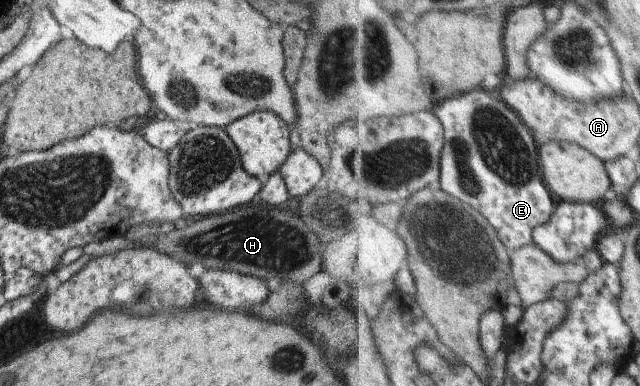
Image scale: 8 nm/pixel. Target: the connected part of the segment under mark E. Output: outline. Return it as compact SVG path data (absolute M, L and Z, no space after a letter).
M476 89L462 96L452 96L450 100L436 101L433 113L445 128L445 147L441 156L440 190L476 208L490 224L497 228L502 242L511 251L518 250L534 242L534 229L542 226L554 216L560 200L550 190L540 168L539 142L531 128L526 126L522 116L503 99L488 94L484 89Z

